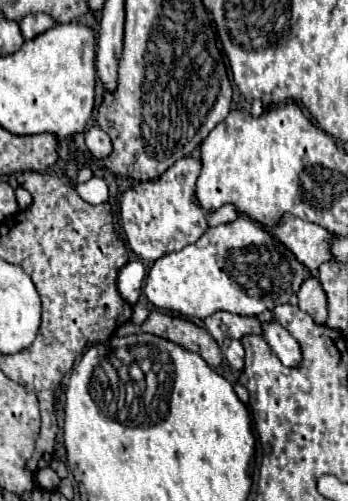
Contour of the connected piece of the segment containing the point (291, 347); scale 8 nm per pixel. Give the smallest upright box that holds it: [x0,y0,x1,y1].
[262,322,300,366]

